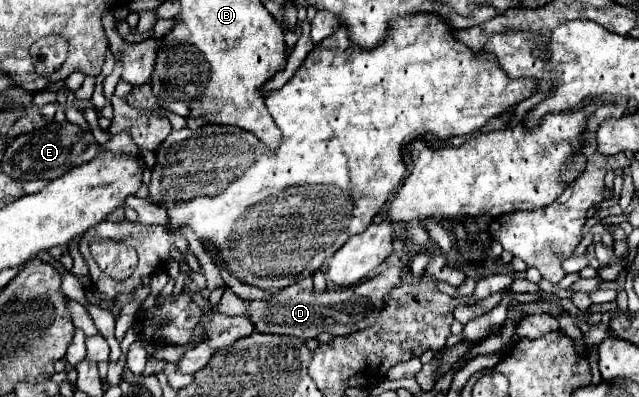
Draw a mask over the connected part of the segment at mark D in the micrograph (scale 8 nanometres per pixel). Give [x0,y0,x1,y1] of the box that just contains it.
[245,266,401,340]

